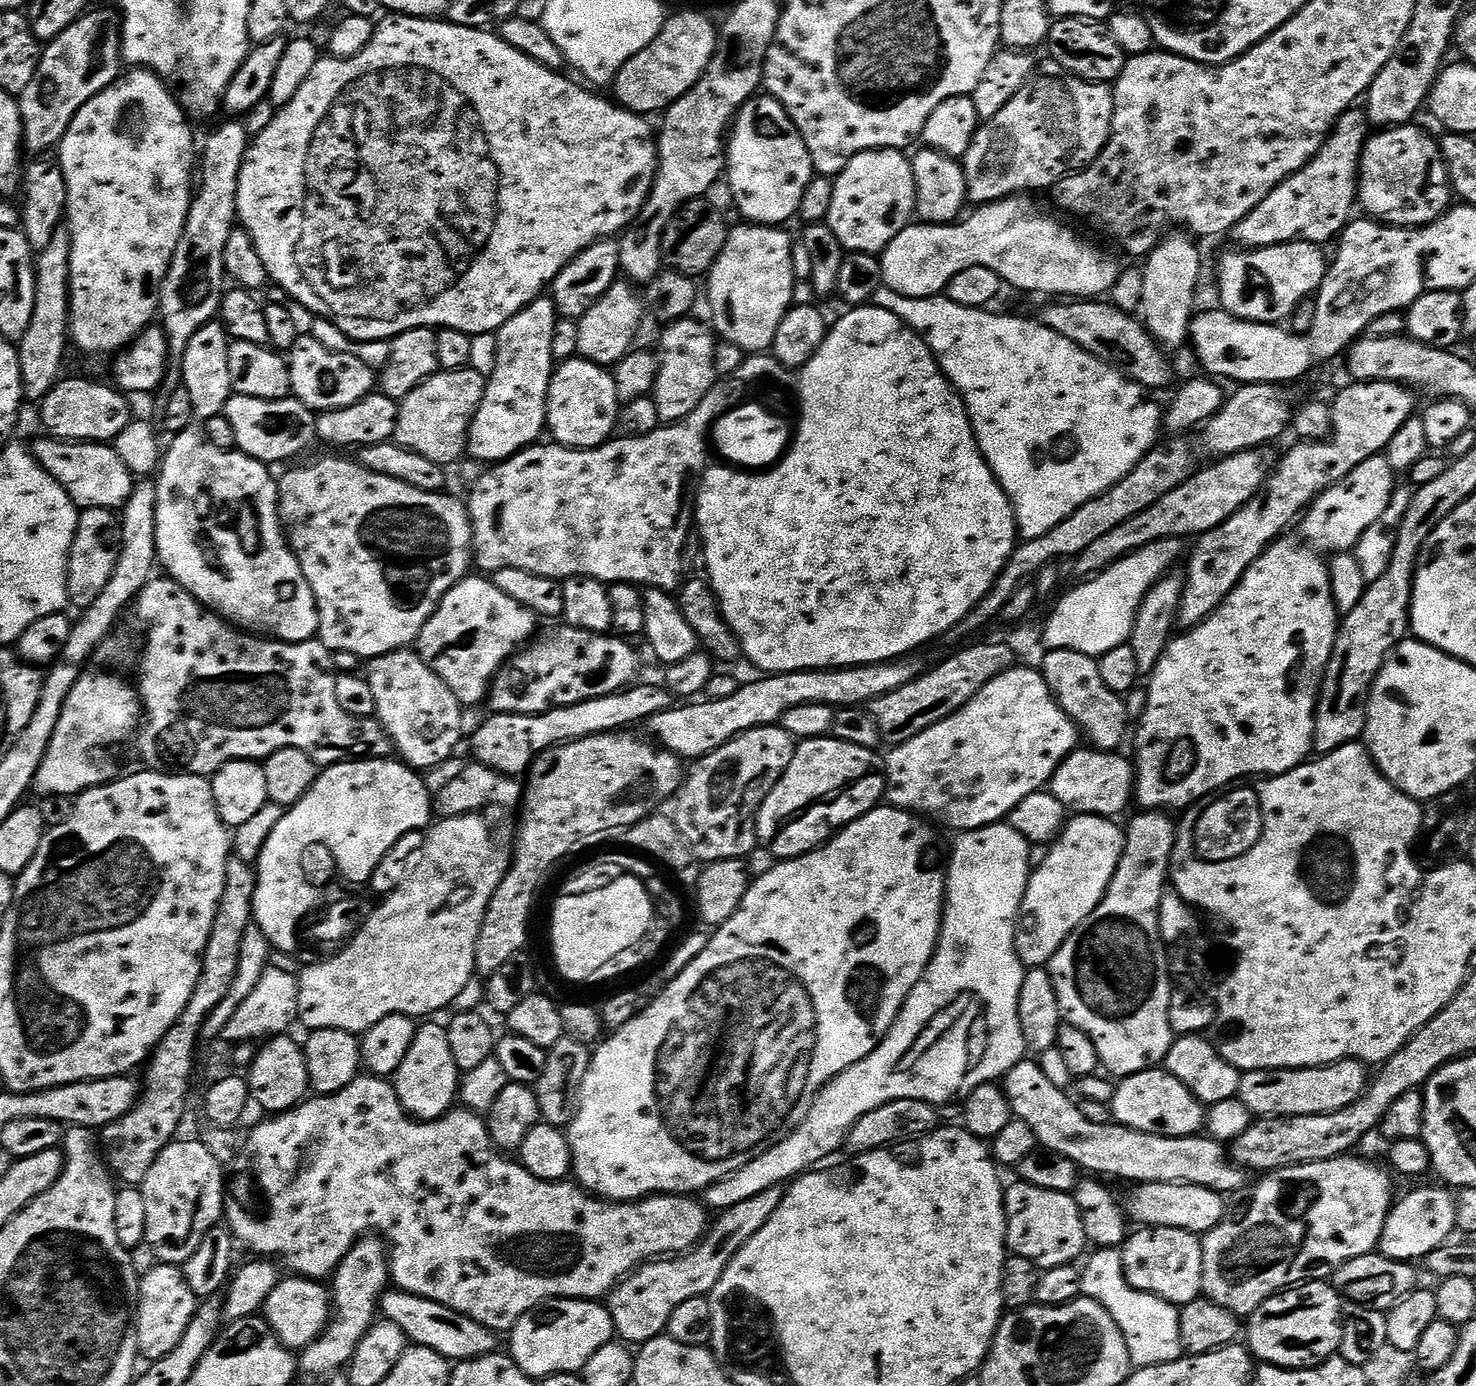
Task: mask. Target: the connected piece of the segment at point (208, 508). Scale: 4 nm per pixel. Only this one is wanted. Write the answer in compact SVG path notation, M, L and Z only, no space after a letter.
M193 426L191 428L187 428L186 430L182 430L181 432L175 433L171 437L172 445L167 445L166 451L162 456L162 463L158 469L158 477L160 476L160 480L157 479L155 481L155 486L157 490L157 518L156 518L156 555L158 557L159 567L164 567L169 577L171 579L177 580L183 588L188 591L190 595L192 595L195 600L200 604L205 604L206 607L209 608L210 611L216 613L216 615L222 617L224 620L228 621L229 624L249 633L249 634L259 634L264 638L271 638L274 640L282 640L285 644L301 644L302 642L306 642L307 640L313 639L319 633L320 630L320 612L316 609L316 599L314 598L314 594L310 590L310 582L306 582L306 578L302 574L302 566L299 562L296 561L296 556L292 552L292 549L286 539L286 533L280 523L280 510L278 507L278 484L274 479L272 480L272 476L270 473L269 465L261 464L260 461L255 460L254 458L250 458L249 456L245 456L243 452L239 450L229 450L226 448L219 448L218 446L214 446L210 443L210 441L206 438L206 434L204 433L203 427Z

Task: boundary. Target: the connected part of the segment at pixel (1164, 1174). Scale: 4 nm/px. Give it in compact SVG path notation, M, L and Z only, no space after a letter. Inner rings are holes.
M1025 1058L1002 1077L1002 1087L1006 1098L1012 1107L1012 1115L1015 1119L1026 1122L1030 1130L1034 1130L1037 1145L1049 1152L1057 1152L1066 1158L1070 1158L1076 1167L1088 1174L1095 1174L1100 1178L1113 1176L1116 1180L1132 1180L1133 1185L1153 1184L1154 1182L1170 1182L1171 1184L1197 1184L1206 1186L1221 1194L1236 1192L1243 1189L1245 1169L1238 1164L1233 1164L1232 1157L1226 1151L1221 1141L1213 1140L1207 1134L1194 1136L1159 1136L1158 1134L1146 1134L1133 1128L1126 1128L1122 1124L1099 1124L1090 1122L1086 1114L1082 1114L1079 1103L1068 1097L1069 1093L1057 1088L1042 1072L1042 1066L1035 1059Z

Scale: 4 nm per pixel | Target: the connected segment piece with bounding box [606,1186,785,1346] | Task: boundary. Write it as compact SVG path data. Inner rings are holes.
M770 1186L762 1194L754 1194L738 1206L730 1206L711 1221L703 1240L691 1252L673 1255L671 1258L653 1258L640 1265L634 1272L629 1272L606 1297L606 1307L616 1324L615 1335L629 1346L639 1346L661 1335L670 1322L670 1314L682 1306L689 1298L708 1296L713 1286L722 1278L726 1266L770 1222L774 1210L782 1206L785 1189Z

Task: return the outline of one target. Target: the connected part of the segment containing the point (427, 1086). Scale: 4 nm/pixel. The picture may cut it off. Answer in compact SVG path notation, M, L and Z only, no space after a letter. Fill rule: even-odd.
M424 1022L417 1027L414 1042L410 1042L410 1050L406 1058L402 1058L402 1066L398 1066L394 1077L402 1106L409 1116L418 1120L437 1120L449 1111L457 1103L462 1079L462 1073L454 1062L454 1054L450 1054L447 1027L443 1023L428 1023L432 1022Z

